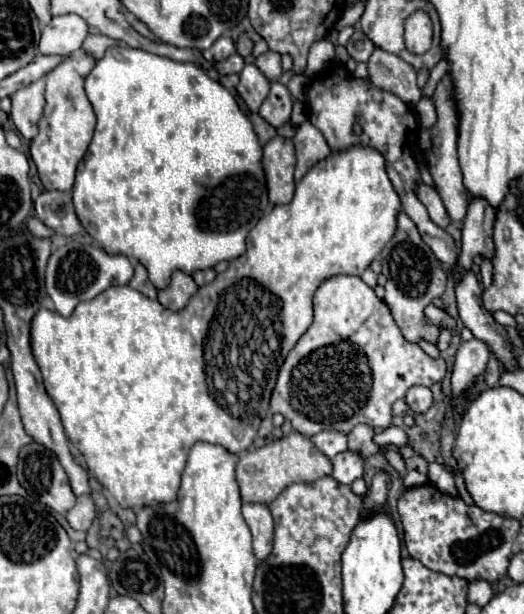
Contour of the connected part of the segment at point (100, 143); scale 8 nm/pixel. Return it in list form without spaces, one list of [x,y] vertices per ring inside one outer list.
[[[110,46],[102,60],[96,62],[92,72],[84,80],[86,96],[94,108],[96,114],[96,130],[94,138],[88,146],[88,152],[84,154],[82,162],[76,168],[76,182],[72,190],[72,202],[76,208],[76,216],[80,224],[86,228],[86,232],[106,250],[106,252],[118,252],[124,256],[138,258],[150,276],[150,282],[162,290],[170,282],[170,274],[174,270],[182,270],[186,274],[192,274],[194,270],[206,270],[216,266],[222,260],[234,260],[246,250],[246,236],[252,226],[268,212],[268,190],[266,190],[266,178],[264,170],[260,166],[262,158],[262,146],[258,144],[256,132],[250,124],[250,120],[244,116],[244,112],[238,108],[234,96],[216,80],[208,78],[206,72],[190,62],[176,62],[146,50],[138,48],[122,48],[122,46]]]

